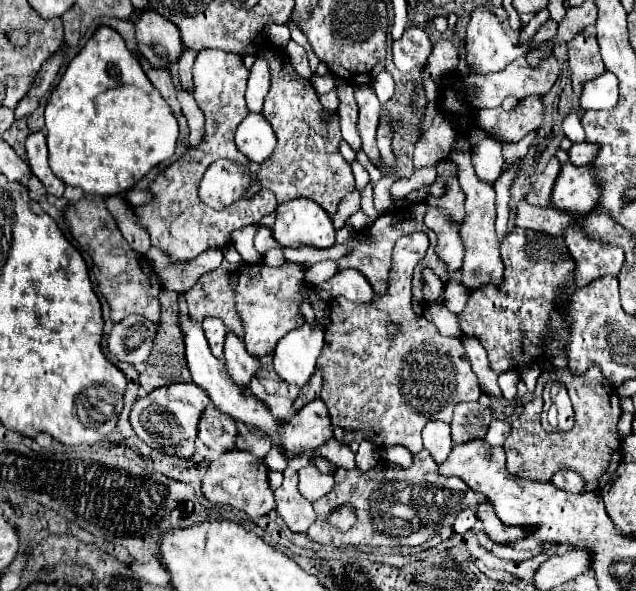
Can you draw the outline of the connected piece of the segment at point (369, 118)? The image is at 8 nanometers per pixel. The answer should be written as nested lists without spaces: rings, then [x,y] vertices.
[[[355,85],[355,99],[359,105],[357,129],[361,135],[363,151],[367,153],[369,159],[379,159],[379,151],[375,147],[375,131],[377,131],[377,123],[379,123],[381,103],[371,85]]]

